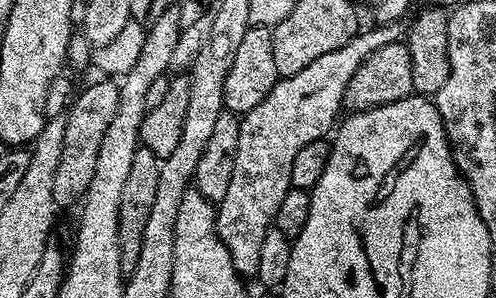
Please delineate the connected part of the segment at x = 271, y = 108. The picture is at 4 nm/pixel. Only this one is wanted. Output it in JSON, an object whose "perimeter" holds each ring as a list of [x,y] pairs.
{"perimeter":[[[402,20],[374,24],[367,32],[366,29],[360,30],[348,42],[344,42],[340,50],[332,50],[332,54],[324,54],[321,58],[316,58],[316,62],[308,62],[308,66],[304,66],[300,74],[278,79],[272,90],[268,90],[268,98],[264,98],[260,106],[248,110],[241,117],[240,142],[236,146],[236,166],[232,166],[232,182],[228,182],[228,194],[224,194],[224,198],[216,204],[218,237],[220,242],[224,242],[224,246],[228,246],[228,254],[232,254],[232,266],[236,266],[239,276],[254,278],[258,275],[260,245],[264,243],[264,234],[268,234],[274,223],[280,202],[291,188],[289,178],[292,161],[296,158],[297,152],[308,146],[308,142],[316,142],[331,135],[339,119],[338,111],[343,111],[344,108],[346,87],[348,82],[352,82],[352,74],[356,74],[360,62],[364,62],[368,54],[380,50],[380,46],[405,41],[407,36],[408,28]]]}

